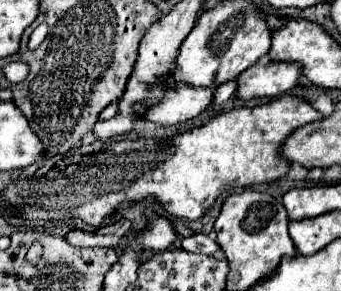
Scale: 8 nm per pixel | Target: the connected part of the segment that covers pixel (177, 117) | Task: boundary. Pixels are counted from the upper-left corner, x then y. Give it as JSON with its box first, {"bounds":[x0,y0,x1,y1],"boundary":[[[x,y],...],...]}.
{"bounds":[145,73,215,125],"boundary":[[[171,73],[167,75],[167,89],[163,105],[155,105],[145,119],[161,125],[183,123],[205,111],[215,93],[215,89],[187,89],[187,85],[183,85],[183,89],[171,89]]]}

